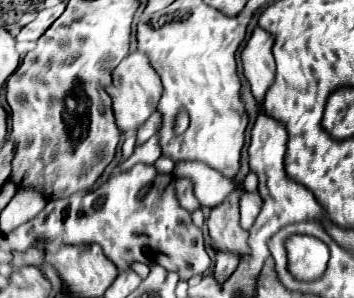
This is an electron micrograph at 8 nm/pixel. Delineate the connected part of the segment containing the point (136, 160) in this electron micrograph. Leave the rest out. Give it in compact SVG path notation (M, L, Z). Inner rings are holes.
M152 136L148 142L144 142L142 146L134 148L134 154L122 164L124 170L130 170L136 164L148 164L152 166L158 158L160 158L160 146L158 146L158 136Z

